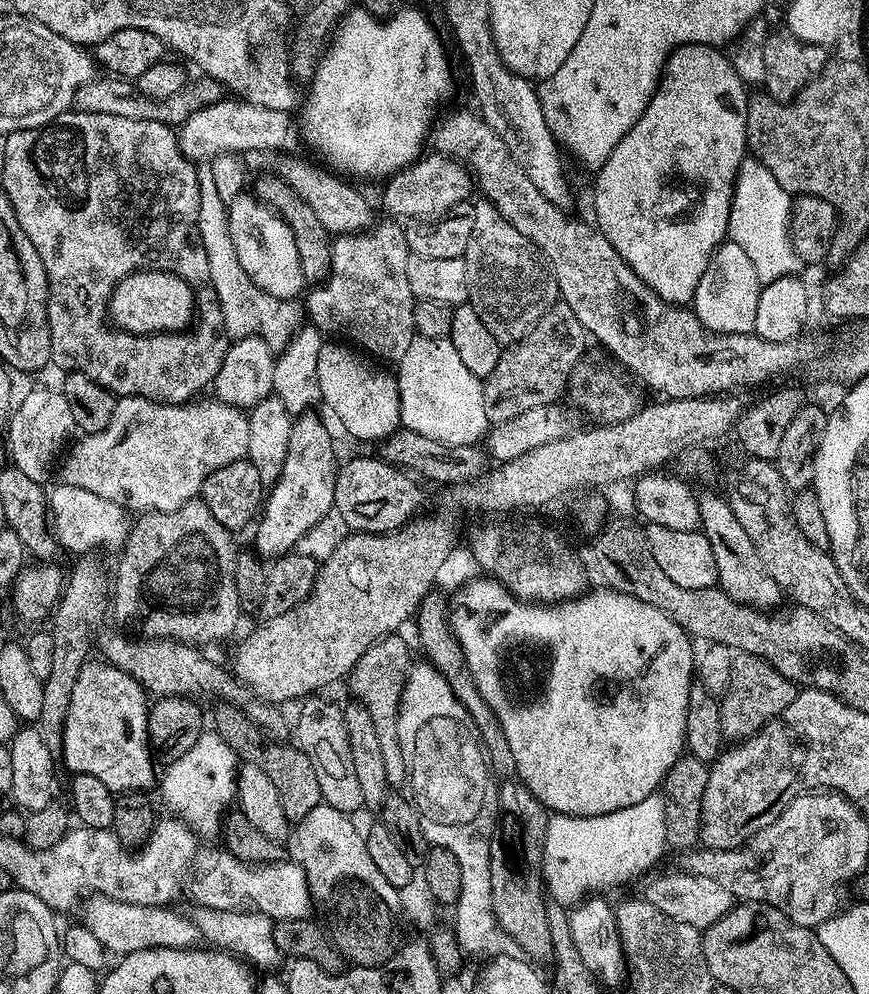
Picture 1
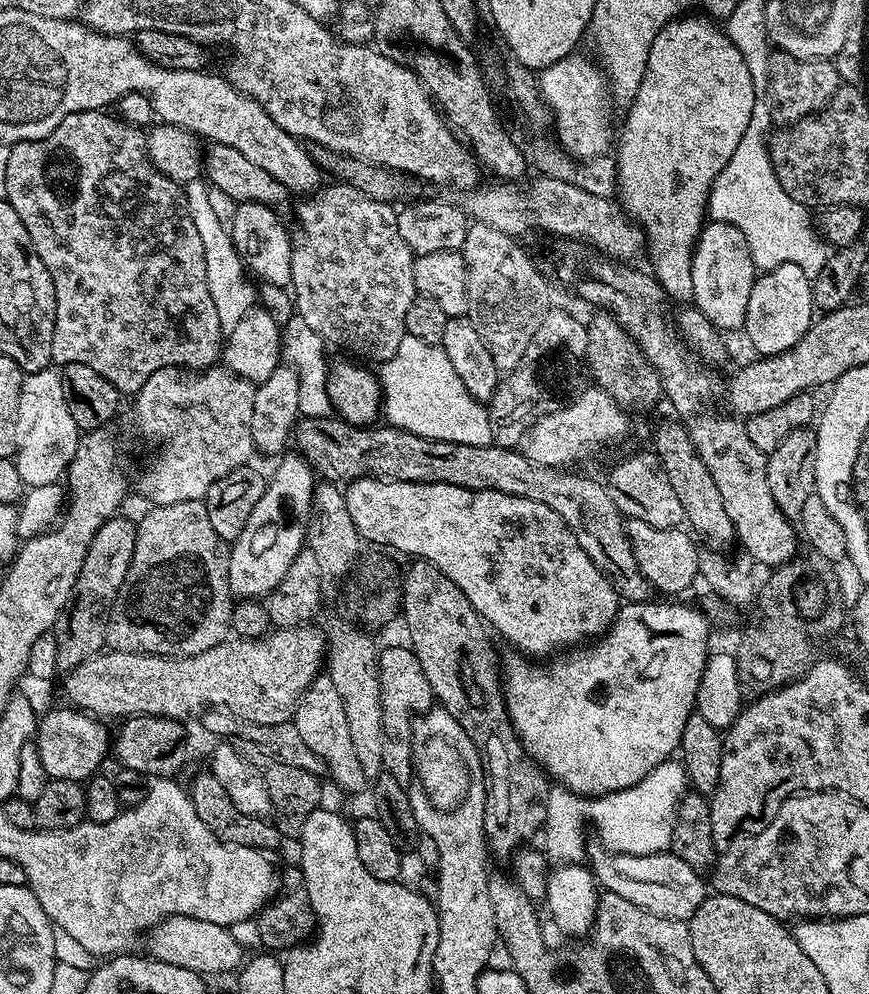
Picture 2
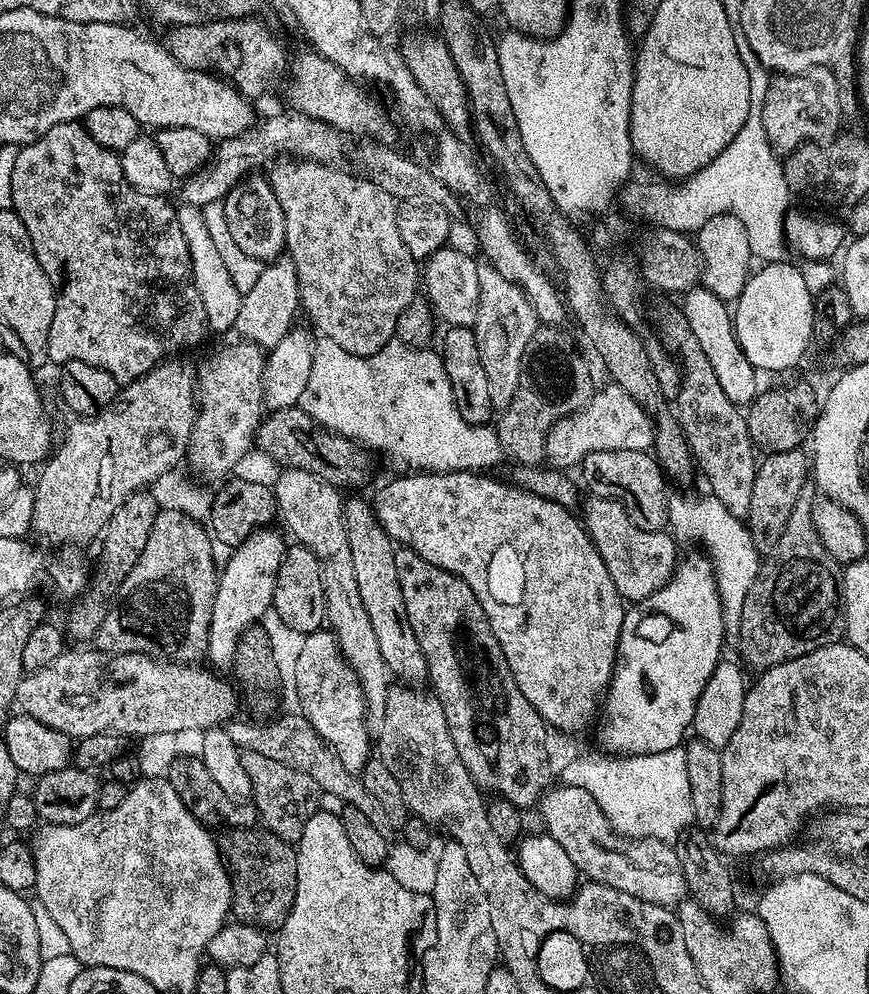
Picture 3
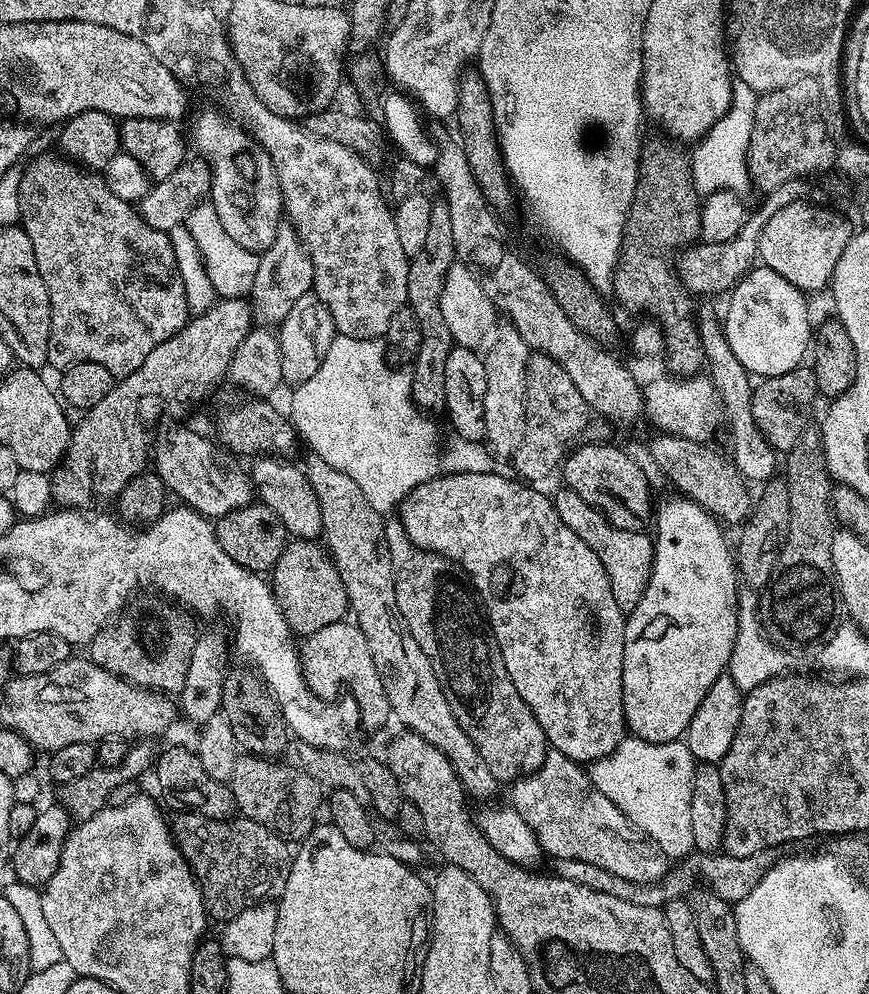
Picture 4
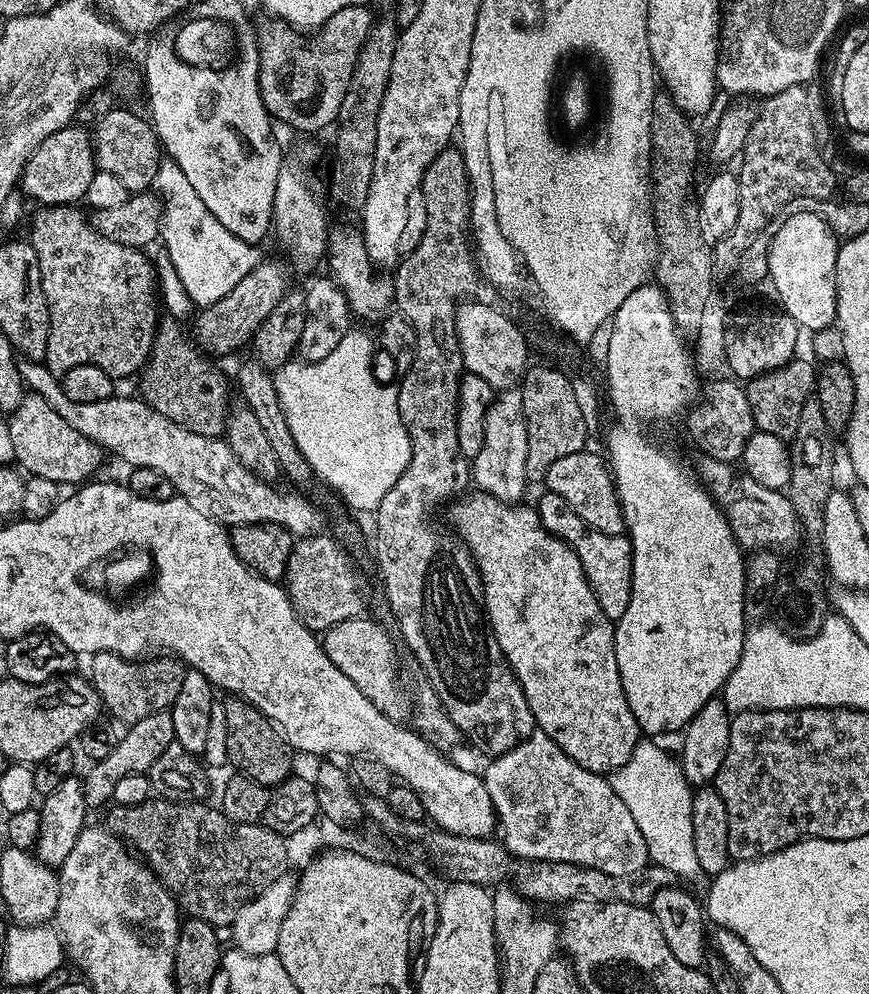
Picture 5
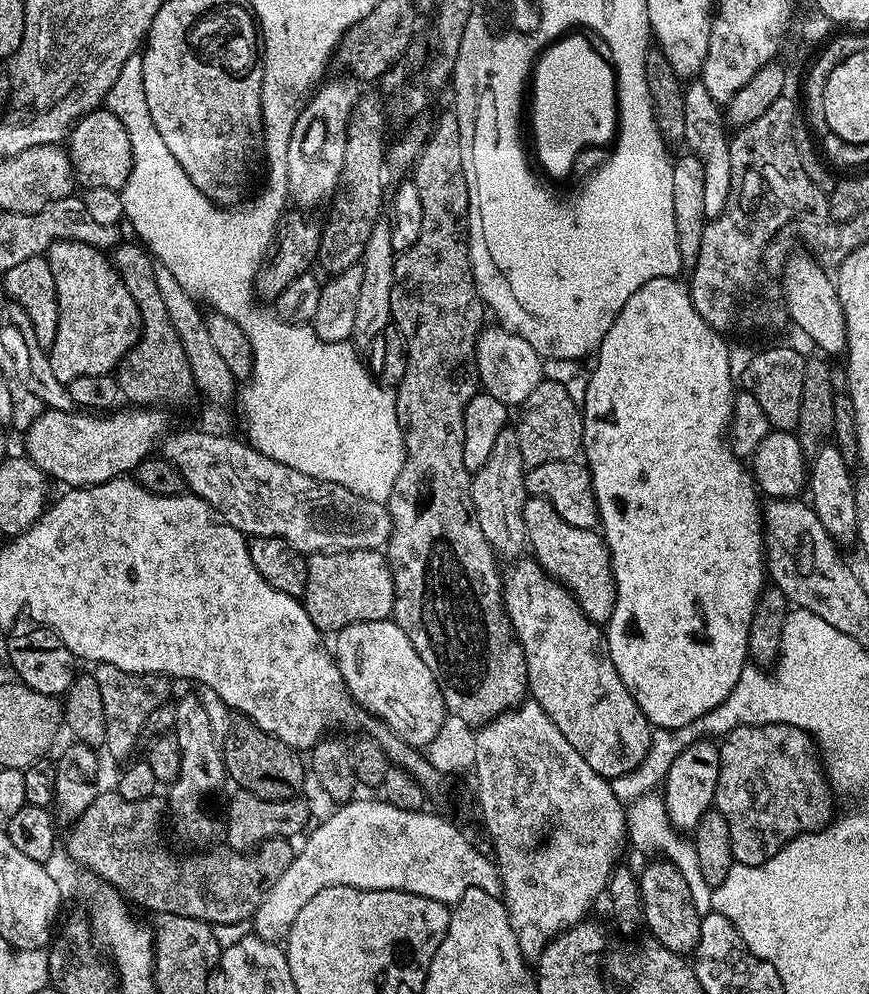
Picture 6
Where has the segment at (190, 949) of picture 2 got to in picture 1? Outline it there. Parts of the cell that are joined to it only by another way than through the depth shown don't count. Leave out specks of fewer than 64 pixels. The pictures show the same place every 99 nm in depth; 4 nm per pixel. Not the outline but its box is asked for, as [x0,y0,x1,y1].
[82,894,202,957]

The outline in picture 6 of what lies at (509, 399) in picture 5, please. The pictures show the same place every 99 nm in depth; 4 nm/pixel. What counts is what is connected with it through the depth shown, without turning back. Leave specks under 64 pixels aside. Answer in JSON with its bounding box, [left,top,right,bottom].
[471,428,527,560]

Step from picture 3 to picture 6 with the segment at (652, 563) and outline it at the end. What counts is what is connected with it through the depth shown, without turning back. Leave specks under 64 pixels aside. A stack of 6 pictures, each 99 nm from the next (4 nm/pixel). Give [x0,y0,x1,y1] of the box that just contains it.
[522,496,616,625]

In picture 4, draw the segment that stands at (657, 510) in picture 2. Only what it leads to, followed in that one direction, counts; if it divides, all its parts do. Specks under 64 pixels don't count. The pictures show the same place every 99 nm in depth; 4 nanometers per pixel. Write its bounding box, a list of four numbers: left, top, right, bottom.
[563,444,654,532]

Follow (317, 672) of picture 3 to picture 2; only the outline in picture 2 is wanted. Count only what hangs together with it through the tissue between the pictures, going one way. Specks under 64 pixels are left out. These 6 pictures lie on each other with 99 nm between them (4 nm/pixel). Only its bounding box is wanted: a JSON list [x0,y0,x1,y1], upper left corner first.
[294,675,366,792]

